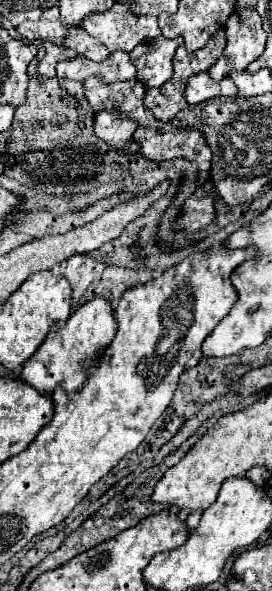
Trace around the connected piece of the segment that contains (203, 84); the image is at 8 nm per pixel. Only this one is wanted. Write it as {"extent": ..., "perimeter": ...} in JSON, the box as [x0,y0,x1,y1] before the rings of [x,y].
{"extent":[184,72,236,104],"perimeter":[[[198,72],[198,74],[190,76],[184,96],[186,96],[188,104],[200,104],[200,102],[206,102],[216,96],[232,96],[234,98],[236,88],[228,76],[224,80],[216,82],[210,78],[208,72]]]}

